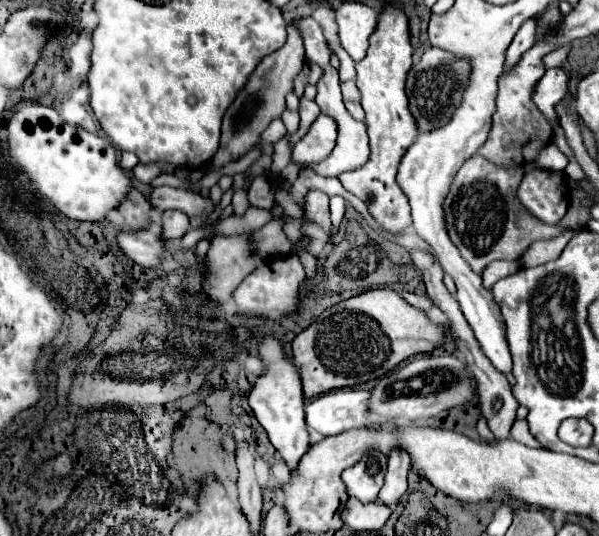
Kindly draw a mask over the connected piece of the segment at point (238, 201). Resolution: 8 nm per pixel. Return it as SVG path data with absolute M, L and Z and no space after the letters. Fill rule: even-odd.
M234 189L232 207L234 207L234 213L236 213L236 215L242 215L242 213L250 207L250 203L248 203L248 199L246 199L246 193L244 193L242 189Z

